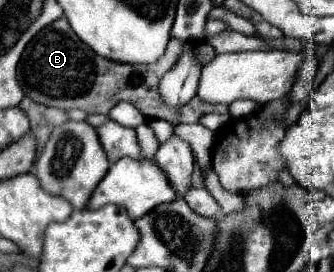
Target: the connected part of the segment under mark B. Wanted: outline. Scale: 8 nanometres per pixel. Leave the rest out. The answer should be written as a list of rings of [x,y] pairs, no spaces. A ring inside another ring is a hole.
[[[65,17],[53,21],[49,27],[41,29],[31,43],[25,47],[21,61],[17,65],[17,79],[27,97],[37,103],[59,107],[59,109],[83,109],[87,113],[103,113],[107,115],[111,107],[119,101],[133,103],[145,117],[149,119],[165,119],[169,123],[197,123],[201,115],[207,113],[229,113],[227,105],[201,103],[197,95],[181,107],[181,111],[173,111],[173,107],[165,107],[159,97],[159,81],[169,67],[181,57],[181,43],[171,39],[167,51],[161,59],[151,65],[143,63],[117,63],[97,55],[91,47],[87,47],[71,29]]]

